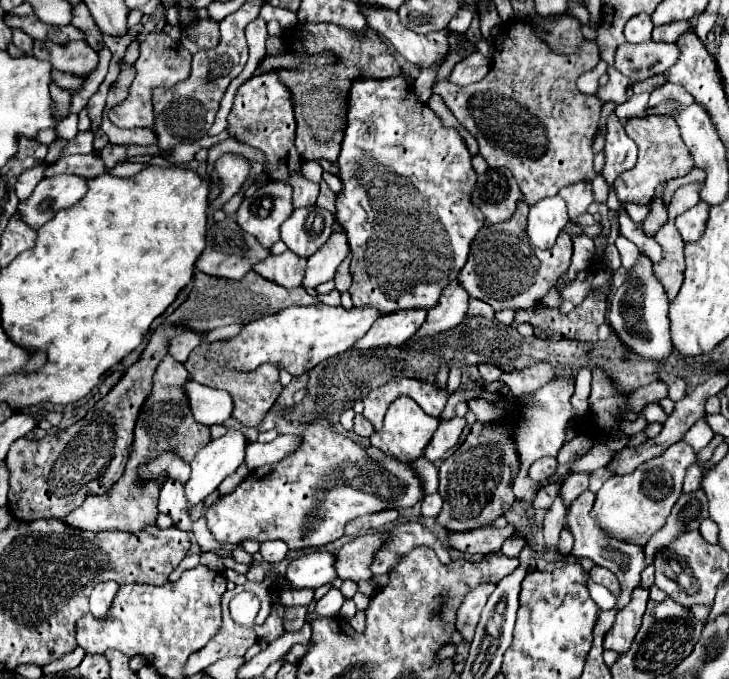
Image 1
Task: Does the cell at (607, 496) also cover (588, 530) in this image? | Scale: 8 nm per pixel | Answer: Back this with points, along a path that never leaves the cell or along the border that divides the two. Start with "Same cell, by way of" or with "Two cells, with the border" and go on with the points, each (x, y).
Two cells, with the border (596, 494), (596, 500), (590, 513), (594, 521), (605, 532), (616, 537), (617, 540), (644, 547)

